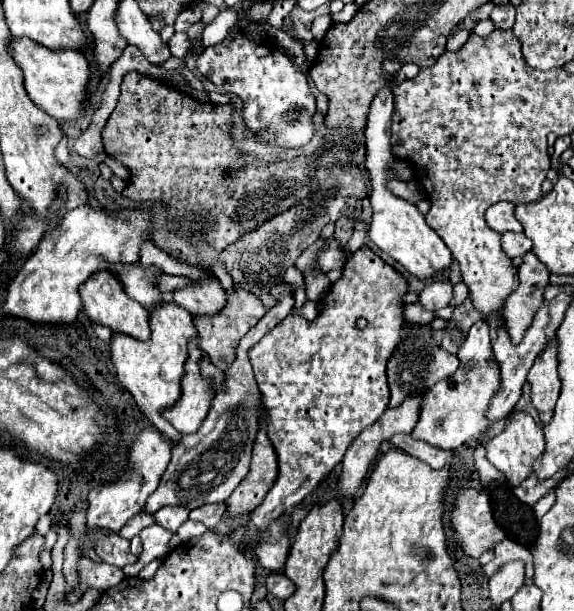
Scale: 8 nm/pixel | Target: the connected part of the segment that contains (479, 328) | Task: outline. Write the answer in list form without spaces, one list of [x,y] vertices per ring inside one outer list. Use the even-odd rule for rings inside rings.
[[[479,319],[469,329],[467,339],[457,351],[457,357],[459,371],[429,389],[421,405],[419,421],[411,433],[415,439],[427,441],[433,447],[449,451],[481,439],[481,435],[489,429],[489,419],[485,419],[485,411],[489,411],[489,399],[493,399],[499,387],[499,365],[493,357],[489,325],[483,319]],[[467,365],[469,369],[465,369]]]

